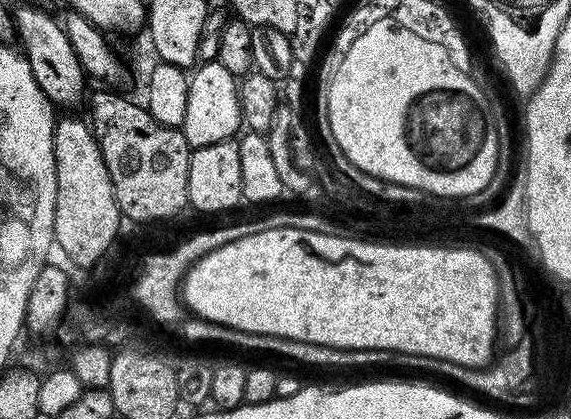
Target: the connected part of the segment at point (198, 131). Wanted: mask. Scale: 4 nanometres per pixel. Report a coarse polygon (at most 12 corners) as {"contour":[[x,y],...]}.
{"contour":[[217,59],[192,70],[180,127],[191,150],[236,138],[238,78]]}

